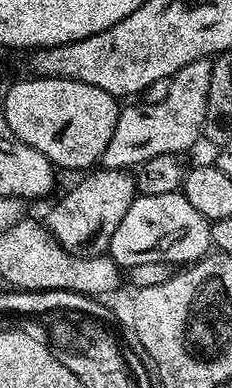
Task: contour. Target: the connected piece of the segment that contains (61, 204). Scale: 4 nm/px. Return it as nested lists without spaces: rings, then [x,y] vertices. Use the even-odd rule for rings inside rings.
[[[103,167],[83,177],[86,178],[78,182],[65,197],[53,203],[46,228],[66,251],[77,253],[80,257],[99,257],[107,254],[110,239],[114,231],[118,231],[118,223],[122,223],[126,211],[130,211],[130,203],[138,195],[136,179],[129,170]]]

